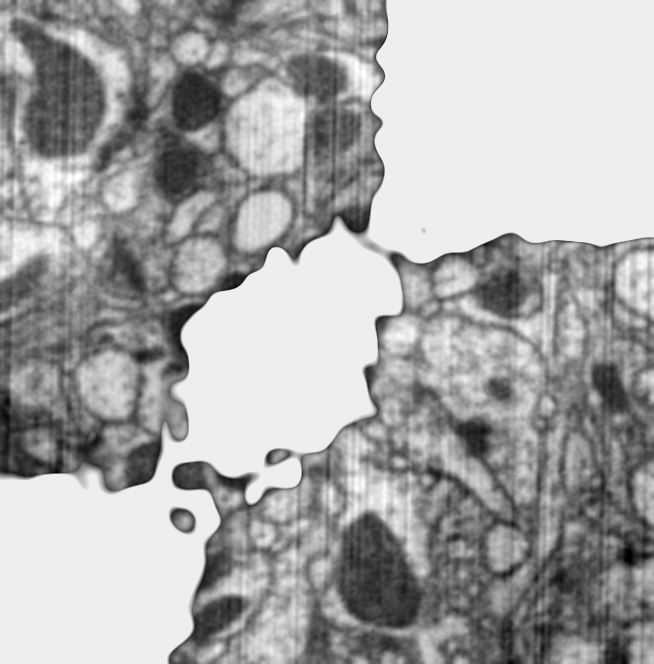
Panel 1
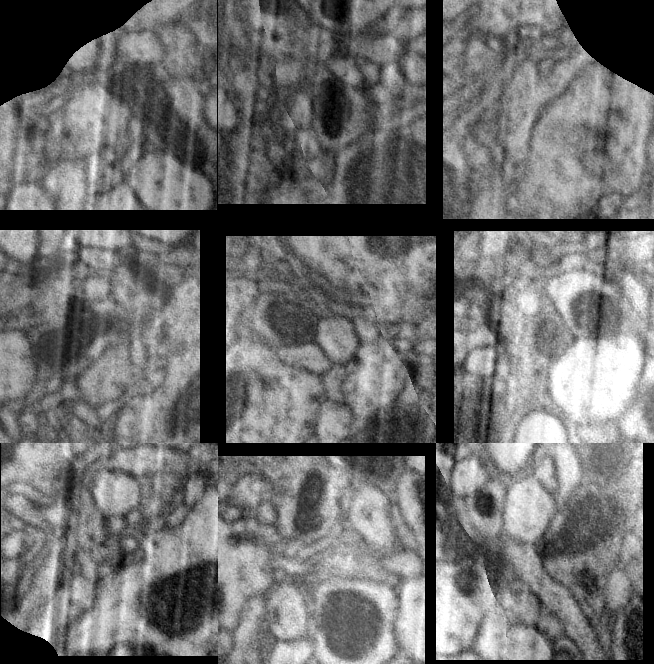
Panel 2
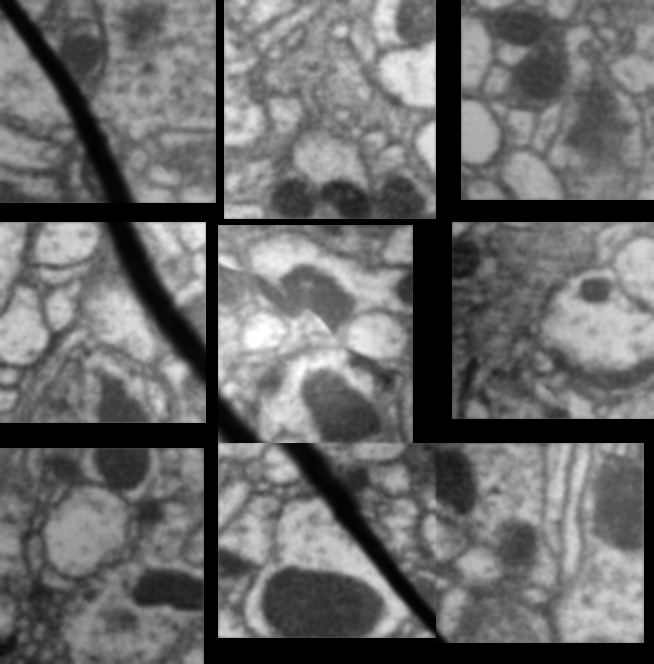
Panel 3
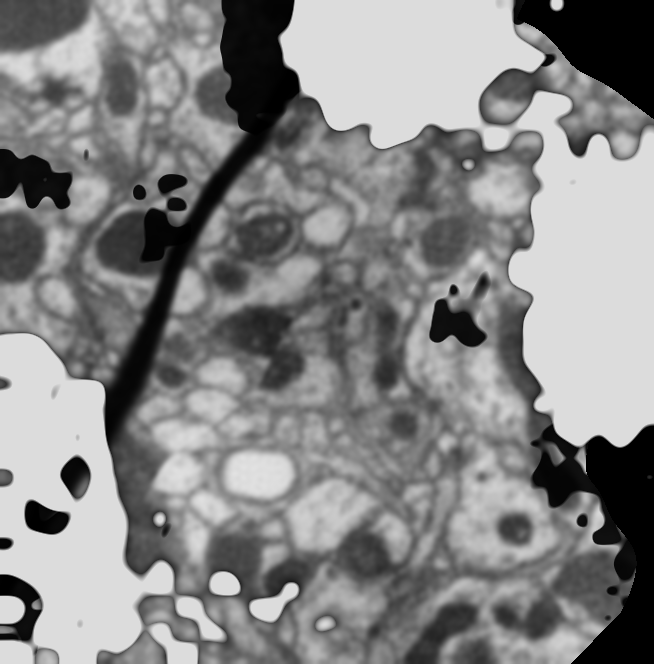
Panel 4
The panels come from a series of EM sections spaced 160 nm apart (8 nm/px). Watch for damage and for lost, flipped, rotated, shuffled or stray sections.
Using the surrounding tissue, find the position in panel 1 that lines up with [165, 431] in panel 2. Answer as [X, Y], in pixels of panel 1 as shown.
[503, 443]

